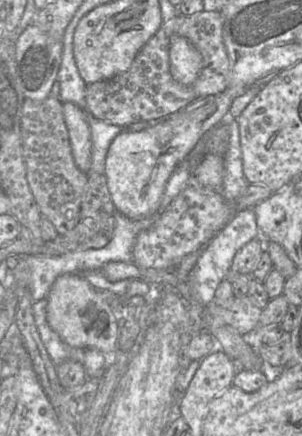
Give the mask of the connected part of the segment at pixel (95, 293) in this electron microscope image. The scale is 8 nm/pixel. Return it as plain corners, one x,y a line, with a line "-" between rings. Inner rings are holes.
79,274
58,276
46,297
47,322
72,347
95,348
103,353
115,353
118,323
101,291
103,290
95,289

